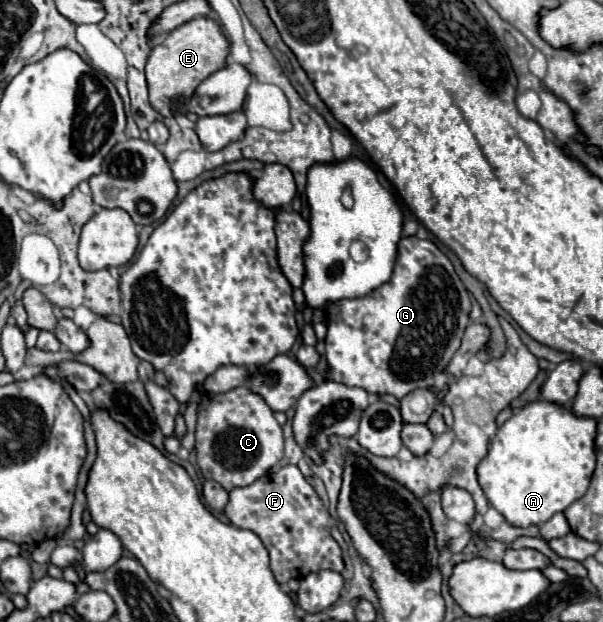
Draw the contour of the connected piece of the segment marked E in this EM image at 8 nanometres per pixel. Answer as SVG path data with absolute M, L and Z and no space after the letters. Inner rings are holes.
M200 16L194 18L180 28L172 30L160 44L152 48L152 54L146 64L148 92L150 104L162 116L180 116L186 114L186 108L202 80L212 76L214 72L228 66L230 42L226 40L220 24L214 18Z

